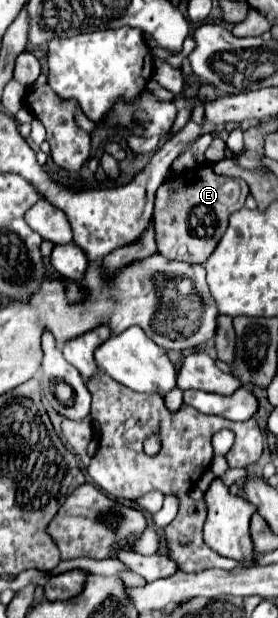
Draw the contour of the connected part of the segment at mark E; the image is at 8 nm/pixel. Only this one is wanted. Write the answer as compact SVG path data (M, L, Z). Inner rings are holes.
M202 163L192 171L170 175L156 193L154 231L158 253L166 259L204 263L222 239L232 211L244 207L246 195L248 185L244 179L218 175L210 163Z

